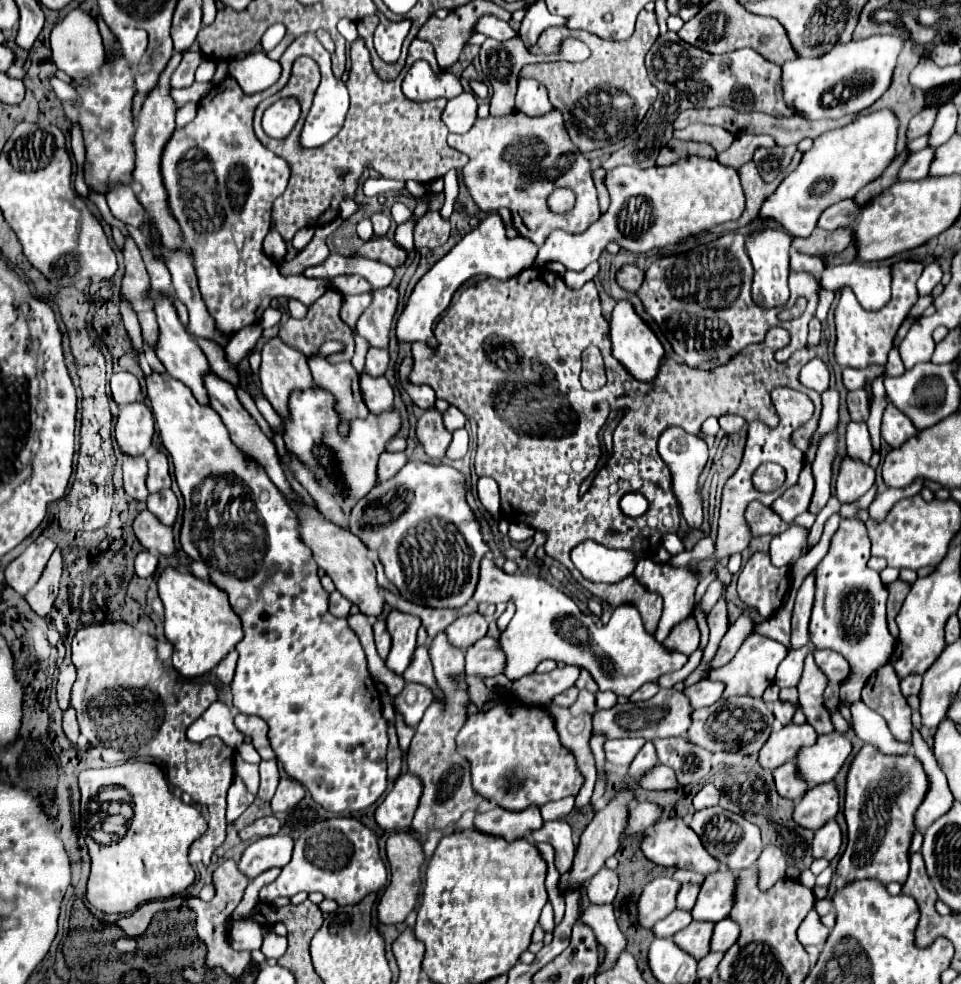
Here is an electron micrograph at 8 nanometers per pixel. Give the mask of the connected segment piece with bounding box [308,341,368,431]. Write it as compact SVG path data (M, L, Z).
M326 341L316 355L308 359L308 365L314 381L336 395L336 409L344 419L342 431L346 431L346 421L368 415L368 407L360 395L360 374L356 373L352 363L328 363L326 360L326 356L336 353L339 346L343 345L338 341Z

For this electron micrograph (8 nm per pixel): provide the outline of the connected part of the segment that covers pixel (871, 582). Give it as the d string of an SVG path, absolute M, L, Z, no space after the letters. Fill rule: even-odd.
M842 519L838 531L830 539L826 557L818 563L816 575L816 599L810 619L810 641L816 649L832 649L850 663L850 673L840 687L844 703L860 699L860 691L866 685L872 671L888 663L896 639L888 631L886 623L886 599L888 591L880 581L880 575L868 567L870 539L866 525L858 519Z

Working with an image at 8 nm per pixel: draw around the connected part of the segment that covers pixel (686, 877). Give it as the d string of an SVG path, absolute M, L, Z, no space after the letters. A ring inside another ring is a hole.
M678 869L678 871L674 873L674 879L680 881L680 883L690 883L690 881L700 883L704 877L698 875L698 873L694 873L694 871L688 871L688 869Z

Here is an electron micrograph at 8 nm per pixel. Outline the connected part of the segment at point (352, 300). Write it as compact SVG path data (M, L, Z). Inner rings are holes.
M356 295L356 297L344 297L342 307L340 307L340 317L348 327L356 329L356 321L362 315L362 311L368 307L370 295Z

